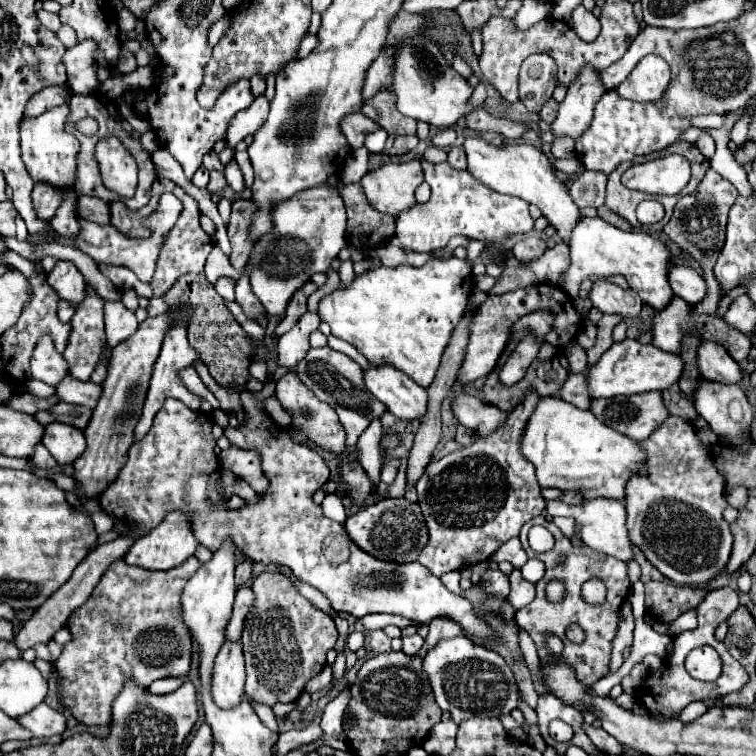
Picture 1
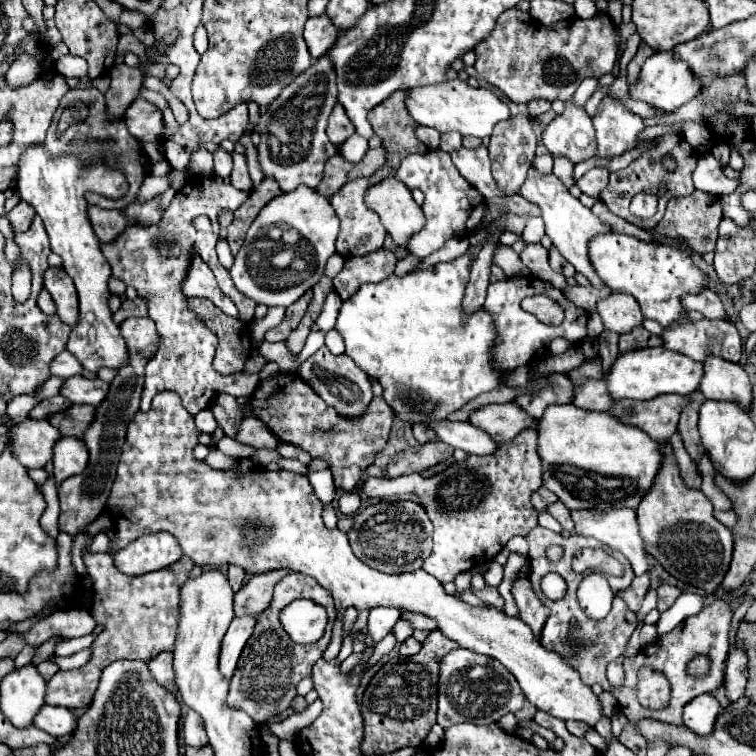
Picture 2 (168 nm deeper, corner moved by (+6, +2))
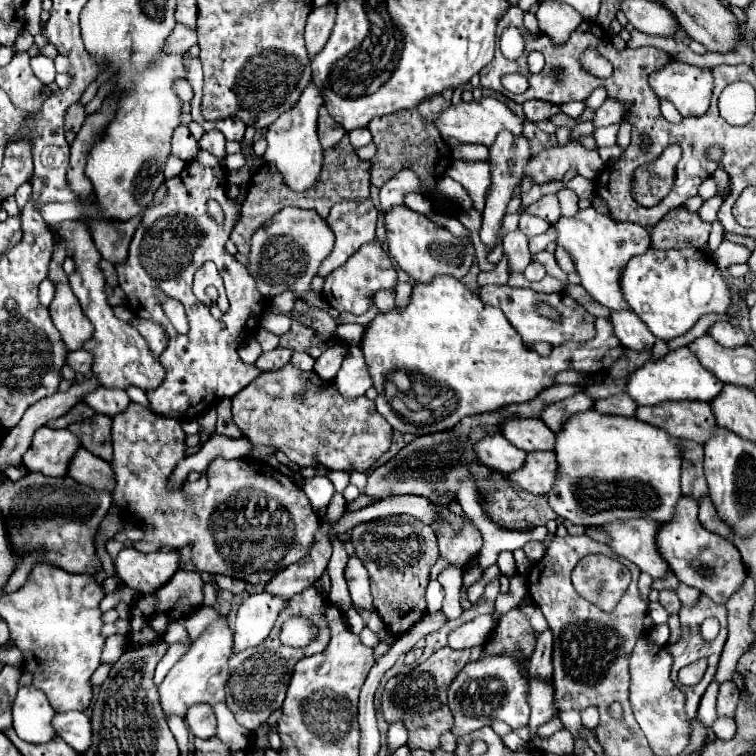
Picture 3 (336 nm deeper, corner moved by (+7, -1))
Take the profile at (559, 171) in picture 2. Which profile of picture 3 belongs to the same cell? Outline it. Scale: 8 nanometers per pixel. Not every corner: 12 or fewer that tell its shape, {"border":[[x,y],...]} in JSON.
{"border":[[562,188],[558,196],[562,216],[574,216],[578,196],[570,188]]}

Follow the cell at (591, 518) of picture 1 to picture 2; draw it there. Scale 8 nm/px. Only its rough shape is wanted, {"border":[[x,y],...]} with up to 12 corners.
{"border":[[633,509],[571,511],[575,531],[649,571]]}

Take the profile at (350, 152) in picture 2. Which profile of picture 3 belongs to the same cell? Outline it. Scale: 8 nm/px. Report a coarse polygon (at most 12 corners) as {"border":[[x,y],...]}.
{"border":[[368,128],[348,134],[354,150],[372,142]]}

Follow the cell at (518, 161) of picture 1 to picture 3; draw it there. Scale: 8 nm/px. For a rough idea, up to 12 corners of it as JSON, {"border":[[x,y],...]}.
{"border":[[592,206],[552,228],[586,292],[628,308],[620,272],[650,234]]}

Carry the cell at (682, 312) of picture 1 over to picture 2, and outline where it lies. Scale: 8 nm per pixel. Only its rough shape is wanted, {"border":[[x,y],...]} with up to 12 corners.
{"border":[[729,321],[687,323],[665,329],[667,349],[701,363],[711,355],[731,363],[743,353]]}

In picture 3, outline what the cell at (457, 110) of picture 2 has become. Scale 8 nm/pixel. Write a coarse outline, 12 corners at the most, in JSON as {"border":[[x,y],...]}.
{"border":[[496,98],[450,104],[436,116],[444,138],[490,146],[522,118]]}

